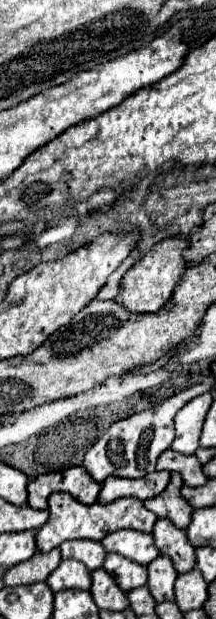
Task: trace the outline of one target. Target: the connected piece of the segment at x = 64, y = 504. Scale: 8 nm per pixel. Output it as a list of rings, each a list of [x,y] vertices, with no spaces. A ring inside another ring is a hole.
[[[53,493],[53,497],[49,497],[49,513],[51,513],[49,521],[37,531],[37,549],[41,553],[49,553],[51,549],[59,547],[63,541],[75,539],[101,541],[117,529],[135,529],[135,531],[151,533],[157,521],[157,517],[149,509],[145,509],[143,501],[137,497],[123,497],[111,501],[109,505],[101,505],[101,503],[83,505],[69,493]]]

